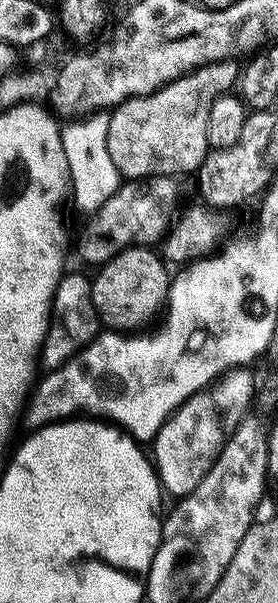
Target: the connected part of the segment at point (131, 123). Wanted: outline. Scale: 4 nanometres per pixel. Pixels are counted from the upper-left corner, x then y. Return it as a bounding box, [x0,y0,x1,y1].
[108,59,239,182]

